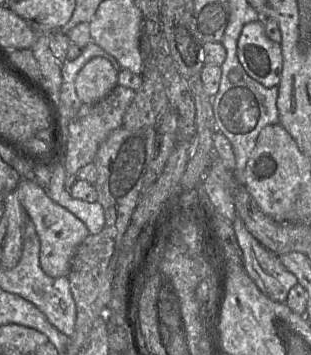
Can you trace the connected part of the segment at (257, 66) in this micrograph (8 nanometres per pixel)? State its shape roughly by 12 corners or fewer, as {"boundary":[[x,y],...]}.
{"boundary":[[263,19],[242,28],[237,56],[264,87],[279,85],[282,48]]}

